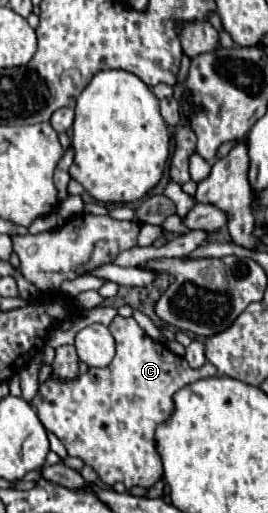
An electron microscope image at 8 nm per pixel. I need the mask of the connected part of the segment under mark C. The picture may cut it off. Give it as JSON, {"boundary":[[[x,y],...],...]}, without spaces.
{"boundary":[[[116,315],[114,321],[108,325],[108,329],[116,341],[116,355],[108,367],[90,369],[78,379],[66,383],[52,375],[38,389],[38,393],[32,397],[30,403],[32,407],[36,407],[42,425],[64,443],[68,455],[80,457],[86,465],[90,465],[98,473],[102,483],[112,487],[114,483],[122,481],[126,489],[134,485],[148,489],[162,479],[162,459],[154,449],[154,431],[156,425],[160,425],[162,421],[166,421],[166,417],[170,417],[174,407],[172,395],[190,381],[198,381],[204,377],[218,377],[218,371],[210,363],[192,369],[184,357],[174,355],[164,343],[150,339],[134,321],[134,317]]]}

